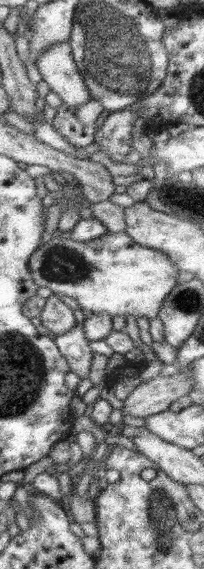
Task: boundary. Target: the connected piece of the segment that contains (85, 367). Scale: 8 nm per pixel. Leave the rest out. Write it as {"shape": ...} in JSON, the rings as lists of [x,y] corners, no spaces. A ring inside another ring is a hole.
{"shape":[[[73,324],[64,334],[56,335],[53,341],[58,353],[67,361],[69,371],[76,373],[79,379],[87,379],[92,352],[82,324]]]}

